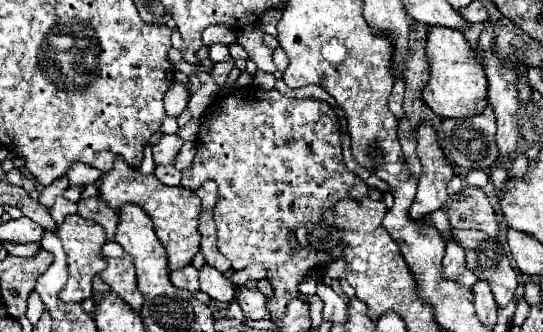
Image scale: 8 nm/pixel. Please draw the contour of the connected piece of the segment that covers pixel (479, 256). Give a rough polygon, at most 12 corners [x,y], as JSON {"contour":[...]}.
{"contour":[[453,229],[467,267],[489,281],[499,307],[517,289],[501,243]]}

